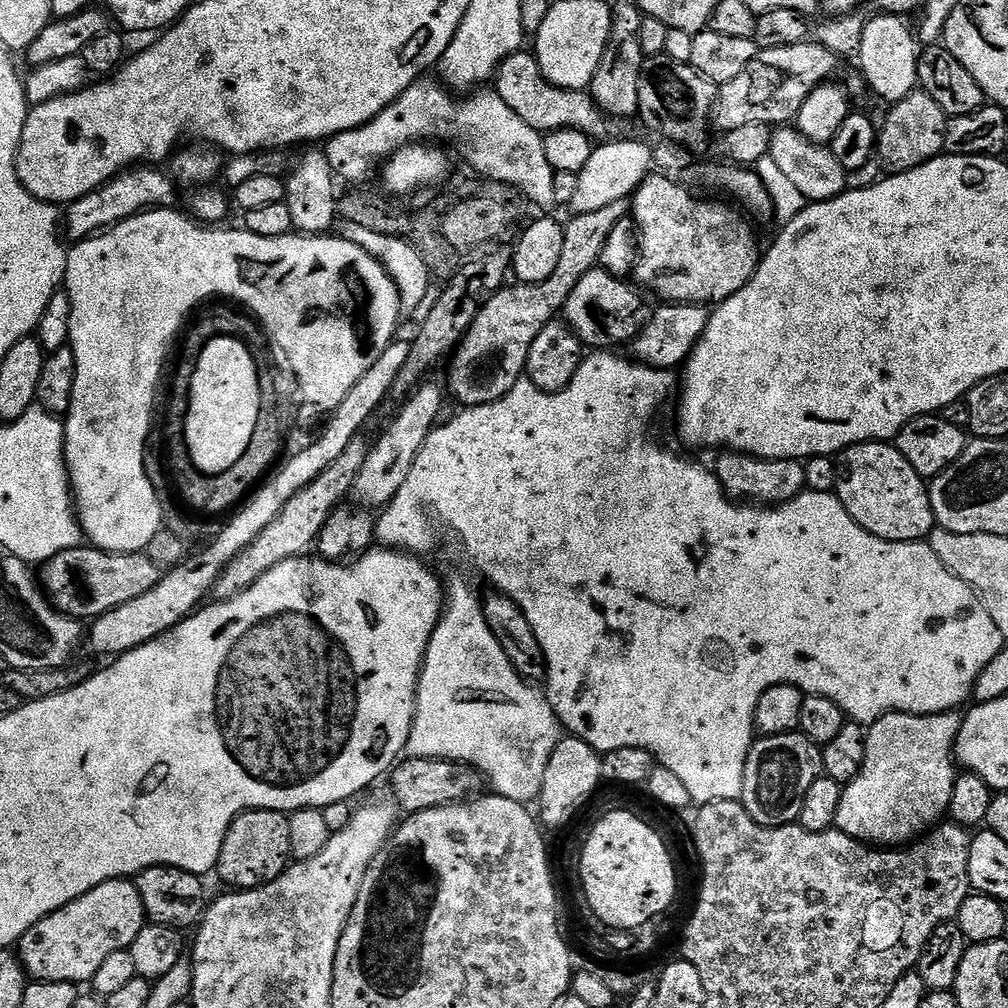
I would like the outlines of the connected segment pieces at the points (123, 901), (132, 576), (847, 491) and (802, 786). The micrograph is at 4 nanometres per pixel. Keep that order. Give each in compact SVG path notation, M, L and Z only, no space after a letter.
M131 879L102 882L82 898L74 898L62 910L54 910L42 922L30 926L18 945L18 959L33 981L87 985L98 974L109 954L131 949L134 938L146 927L142 894Z
M95 546L71 548L50 558L39 569L38 580L53 608L81 622L106 614L158 586L162 569L142 552L103 552Z
M873 442L871 444L855 444L850 446L846 451L839 453L835 457L836 471L836 491L834 495L840 499L842 506L850 514L850 518L854 518L854 522L858 522L858 526L862 526L870 534L874 534L883 540L890 542L924 542L932 535L932 529L937 527L936 515L930 506L930 494L928 493L929 485L926 483L925 477L918 474L918 470L914 470L914 466L910 466L910 462L906 462L906 458L902 458L902 454L891 443Z
M800 731L760 736L746 758L739 801L750 818L762 826L777 828L797 823L802 814L802 801L823 770L824 753L821 745L810 742L810 738L803 736Z

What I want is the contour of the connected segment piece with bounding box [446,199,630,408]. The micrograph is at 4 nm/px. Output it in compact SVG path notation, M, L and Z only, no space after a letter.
M627 199L611 202L602 210L595 210L589 213L573 215L572 221L567 221L564 230L564 241L562 242L562 259L558 261L558 270L546 278L546 282L534 282L533 284L513 283L513 288L504 286L499 291L493 291L488 301L484 300L480 305L480 311L469 326L469 330L464 335L464 339L456 345L451 353L452 369L448 372L447 391L460 406L477 408L483 404L493 404L498 402L525 375L528 366L528 355L530 346L534 343L534 338L538 338L538 333L542 331L542 326L546 326L550 321L557 319L563 313L566 306L566 298L574 291L574 286L586 278L586 274L591 268L597 267L600 263L602 246L606 246L606 240L610 238L610 230L618 226L618 222L629 215L630 204Z

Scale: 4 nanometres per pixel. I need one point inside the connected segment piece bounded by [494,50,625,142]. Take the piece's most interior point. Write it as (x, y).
(520, 83)

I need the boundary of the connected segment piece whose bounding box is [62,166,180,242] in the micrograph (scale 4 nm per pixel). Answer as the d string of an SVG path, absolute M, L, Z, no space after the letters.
M133 166L98 190L72 201L62 216L62 228L67 239L72 242L88 240L92 236L97 236L99 232L105 232L107 228L120 224L123 220L129 220L151 209L176 208L180 200L180 192L175 184L177 181L156 168L159 167Z

